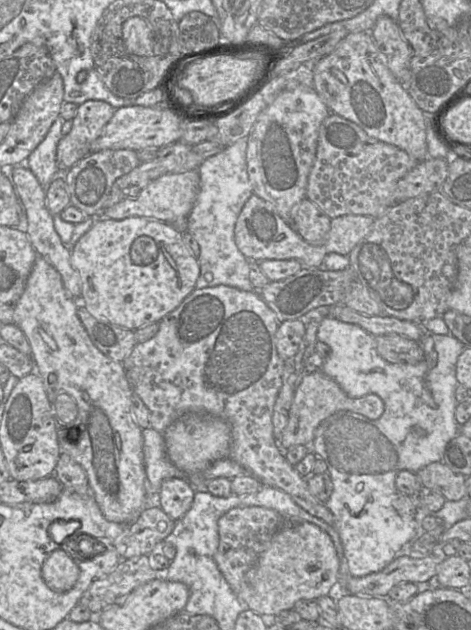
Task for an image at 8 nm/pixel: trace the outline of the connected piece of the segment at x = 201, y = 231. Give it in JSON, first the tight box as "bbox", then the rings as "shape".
{"bbox":[187,137,255,291],"shape":[[[248,137],[241,138],[237,142],[224,147],[220,153],[204,160],[197,169],[200,176],[200,191],[187,217],[187,231],[195,238],[200,247],[200,255],[198,256],[200,274],[196,281],[196,289],[226,285],[242,291],[255,291],[249,279],[250,260],[237,248],[234,235],[238,216],[245,203],[254,194],[247,171],[247,147]]]}

